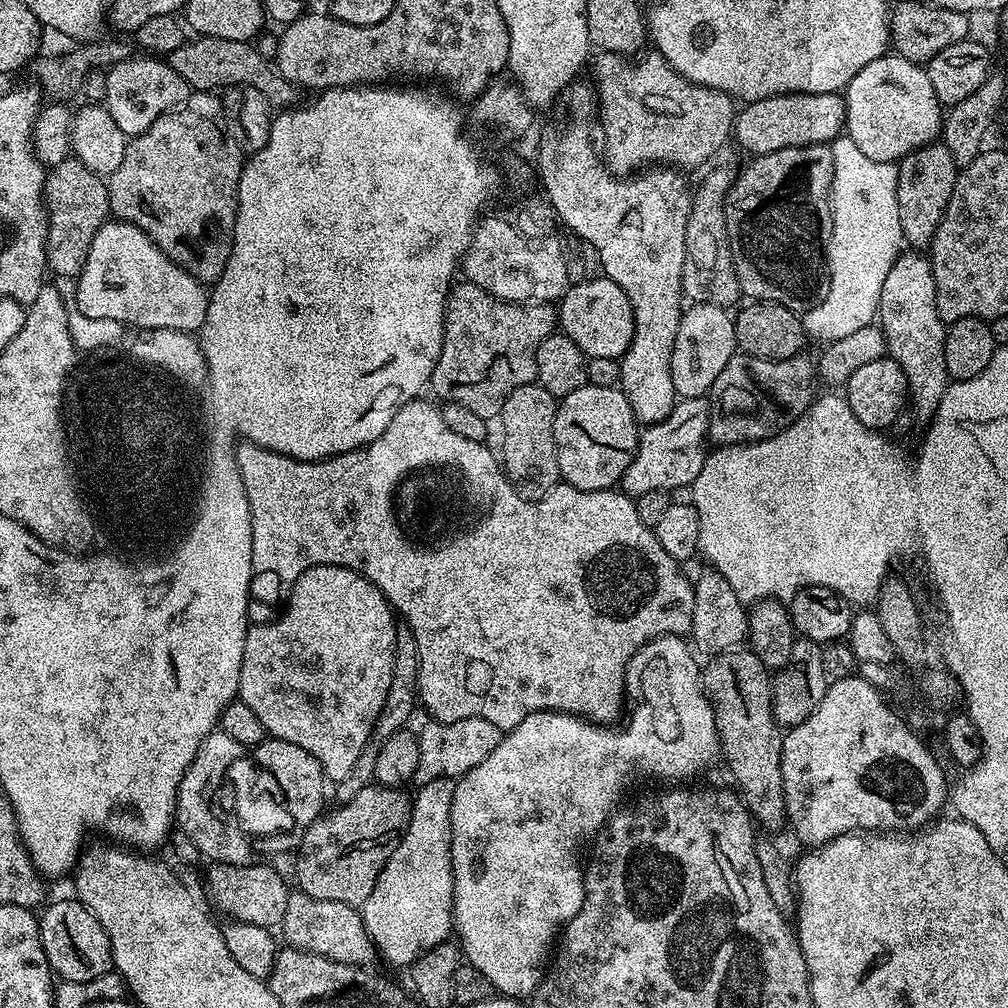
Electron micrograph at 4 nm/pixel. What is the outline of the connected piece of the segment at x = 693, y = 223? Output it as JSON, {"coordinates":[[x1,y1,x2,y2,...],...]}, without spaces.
{"coordinates":[[716,168,694,188,690,218,686,222,684,265,680,279,683,295,693,304,708,303,728,310,742,296,736,267,732,261,732,251,728,245,724,213,724,199,728,197,733,179,733,173,728,173,724,168]]}

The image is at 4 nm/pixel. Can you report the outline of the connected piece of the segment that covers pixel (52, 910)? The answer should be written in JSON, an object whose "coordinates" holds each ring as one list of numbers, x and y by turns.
{"coordinates":[[75,898,56,900,50,904,39,913,38,919,42,950,46,950,46,958,53,973,60,980,90,982,102,974,113,971,110,938,102,922,94,918,92,911]]}

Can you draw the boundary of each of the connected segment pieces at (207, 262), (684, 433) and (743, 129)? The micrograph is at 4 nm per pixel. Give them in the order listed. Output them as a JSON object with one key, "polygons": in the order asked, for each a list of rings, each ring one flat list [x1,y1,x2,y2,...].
{"polygons":[[[193,91,189,95,188,101,181,104,180,107,158,117,154,122,154,126,150,126,150,130,146,130,142,134,133,136,128,140,126,154,122,154,122,162,118,166,118,170,114,170,106,180,108,186,108,207,111,215,117,220,125,220,127,224,133,224,142,229,174,263,185,268,195,280,199,280,205,286,211,286,216,283,216,279,220,277,222,270,226,270,226,262,232,253,234,222,236,221,236,207,238,206,238,186,240,185,240,174,243,172,246,163,240,145,236,143,235,139,227,131,224,133,220,129,223,124,225,127,226,113,221,97,212,92]],[[690,397,681,399,673,408,672,413,668,415,662,422,657,424,649,424,640,433,640,444,636,447,634,458,630,462,630,466,624,472,622,481,623,491,629,496,635,498,642,494,650,494,651,492,671,493,672,488,687,489,698,478,698,474,704,465,706,455,706,447,704,448,704,440,709,439,708,422,710,419,710,408,708,412,709,401,705,397]],[[791,92,761,100,749,100,736,113,734,140,737,140,753,157,774,154,774,150,786,150,811,144,828,144,846,128,843,95,806,94]]]}

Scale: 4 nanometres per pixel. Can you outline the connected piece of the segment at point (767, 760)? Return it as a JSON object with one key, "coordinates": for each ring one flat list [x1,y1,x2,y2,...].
{"coordinates":[[751,650,722,652,709,660,712,661,708,665,703,665,702,679,704,690,716,711,722,760,728,763,728,772,736,779,735,787,753,821,768,831,765,833,783,833,788,819,782,782,784,736,772,713,770,672,759,655]]}

